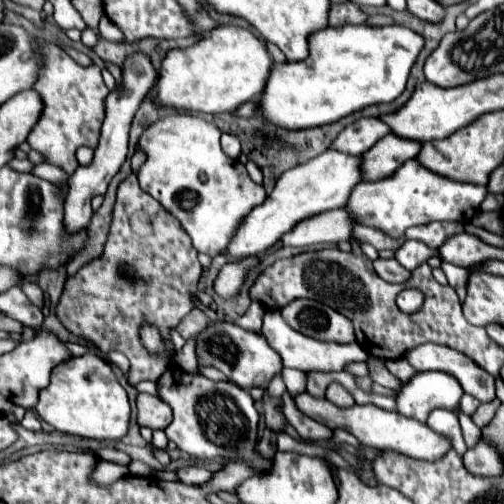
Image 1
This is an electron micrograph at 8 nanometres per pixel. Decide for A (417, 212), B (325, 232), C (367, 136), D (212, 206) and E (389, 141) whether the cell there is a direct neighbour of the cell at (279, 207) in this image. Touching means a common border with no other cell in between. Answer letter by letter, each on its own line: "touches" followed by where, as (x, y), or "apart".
A: touches (349, 194)
B: touches (308, 217)
C: touches (344, 152)
D: touches (241, 220)
E: touches (359, 168)

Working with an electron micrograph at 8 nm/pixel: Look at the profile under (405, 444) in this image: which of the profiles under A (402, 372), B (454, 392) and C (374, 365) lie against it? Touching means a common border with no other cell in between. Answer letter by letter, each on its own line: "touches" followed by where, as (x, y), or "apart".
A: apart
B: touches (410, 417)
C: apart

